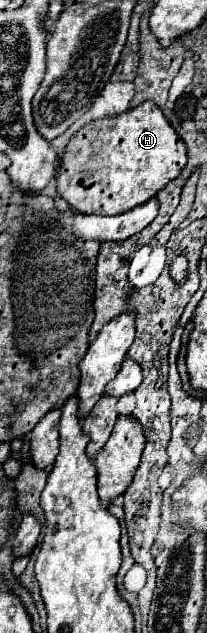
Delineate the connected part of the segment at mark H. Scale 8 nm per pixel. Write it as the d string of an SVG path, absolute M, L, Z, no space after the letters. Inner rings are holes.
M143 102L117 116L97 118L67 142L57 172L57 192L81 214L117 216L151 200L187 164L185 142L155 102Z

